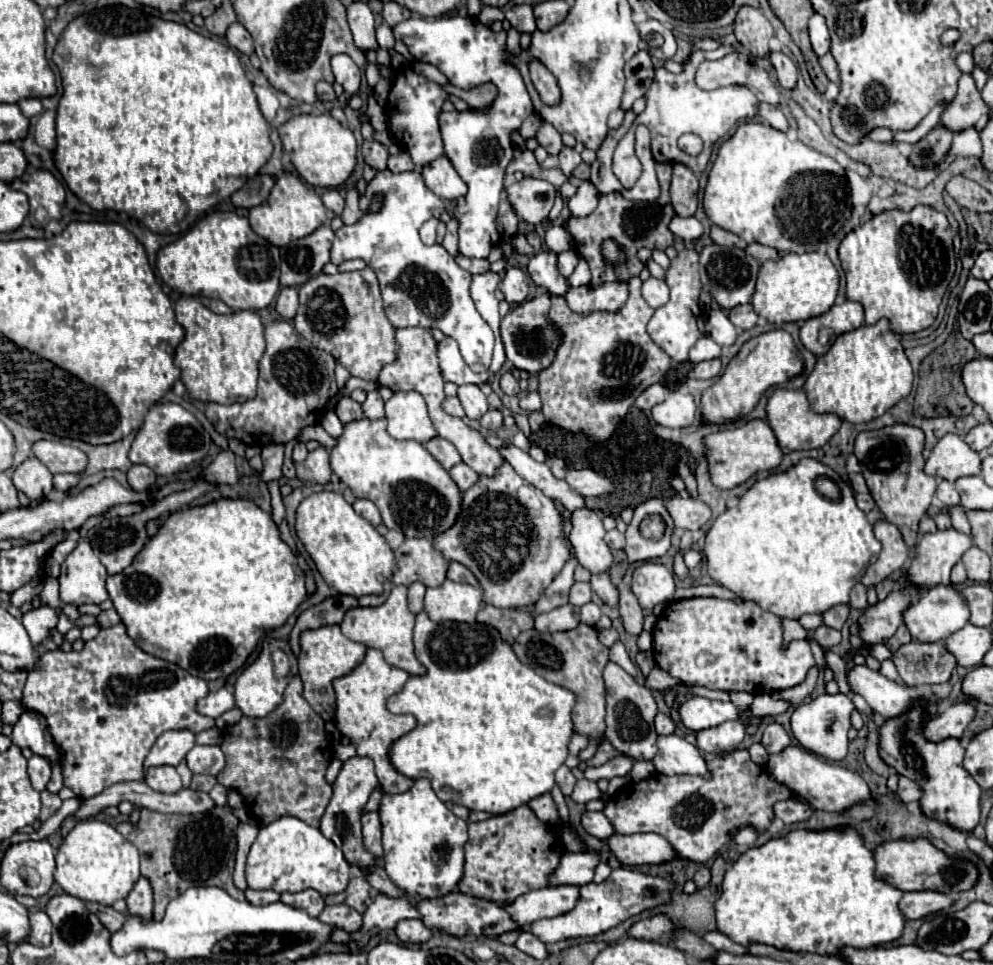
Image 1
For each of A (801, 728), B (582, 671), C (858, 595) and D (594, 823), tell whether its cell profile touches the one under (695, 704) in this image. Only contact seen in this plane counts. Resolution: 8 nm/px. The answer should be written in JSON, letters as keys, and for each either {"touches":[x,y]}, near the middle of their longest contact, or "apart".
{"A":"apart","B":"apart","C":"apart","D":"apart"}

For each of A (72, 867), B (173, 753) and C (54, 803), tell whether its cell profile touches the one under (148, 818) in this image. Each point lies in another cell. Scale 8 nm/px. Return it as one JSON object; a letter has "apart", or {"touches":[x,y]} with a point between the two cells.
{"A":{"touches":[133,845]},"B":"apart","C":"apart"}

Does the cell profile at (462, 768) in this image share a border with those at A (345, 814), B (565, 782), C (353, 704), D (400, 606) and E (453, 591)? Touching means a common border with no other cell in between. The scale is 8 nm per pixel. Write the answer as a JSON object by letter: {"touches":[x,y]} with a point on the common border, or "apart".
{"A":"apart","B":{"touches":[555,772]},"C":{"touches":[403,734]},"D":{"touches":[414,653]},"E":{"touches":[447,620]}}

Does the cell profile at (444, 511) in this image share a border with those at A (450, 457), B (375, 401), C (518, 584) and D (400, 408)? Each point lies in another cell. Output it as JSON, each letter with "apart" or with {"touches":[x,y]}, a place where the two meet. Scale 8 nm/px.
{"A":{"touches":[434,458]},"B":{"touches":[374,419]},"C":{"touches":[453,522]},"D":{"touches":[399,439]}}

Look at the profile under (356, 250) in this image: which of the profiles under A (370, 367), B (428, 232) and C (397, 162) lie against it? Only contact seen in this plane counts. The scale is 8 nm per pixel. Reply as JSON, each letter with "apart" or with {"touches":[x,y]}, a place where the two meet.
{"A":{"touches":[381,297]},"B":{"touches":[419,234]},"C":{"touches":[399,172]}}

